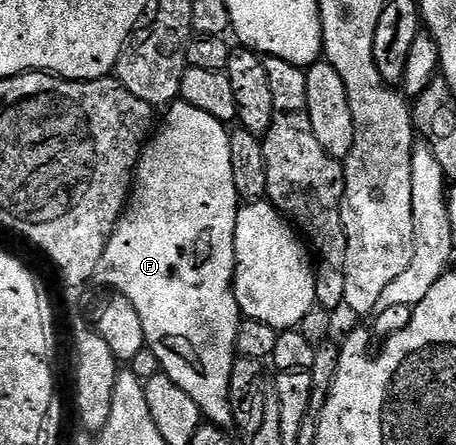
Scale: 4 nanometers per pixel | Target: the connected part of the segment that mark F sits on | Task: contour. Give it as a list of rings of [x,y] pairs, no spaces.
[[[178,100],[165,111],[166,119],[161,119],[156,133],[142,148],[138,157],[138,169],[134,172],[134,184],[130,192],[130,201],[122,211],[122,219],[108,240],[108,248],[104,248],[104,256],[98,265],[97,281],[111,286],[121,297],[132,300],[132,308],[140,316],[140,324],[144,324],[144,336],[148,349],[156,352],[156,360],[160,360],[162,373],[167,374],[196,404],[202,409],[203,419],[216,426],[229,427],[233,423],[230,407],[230,377],[236,357],[236,336],[240,311],[234,295],[234,237],[236,236],[236,216],[240,199],[236,192],[236,180],[232,180],[232,148],[230,147],[230,130],[216,116],[208,116],[208,112],[200,112],[200,108],[192,108],[192,104]]]

